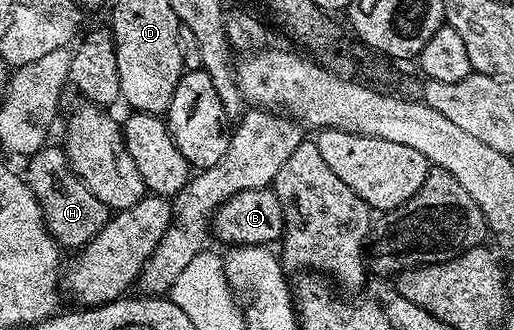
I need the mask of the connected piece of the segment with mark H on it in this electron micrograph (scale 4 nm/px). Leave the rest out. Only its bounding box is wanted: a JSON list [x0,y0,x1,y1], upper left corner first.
[27,146,110,250]

